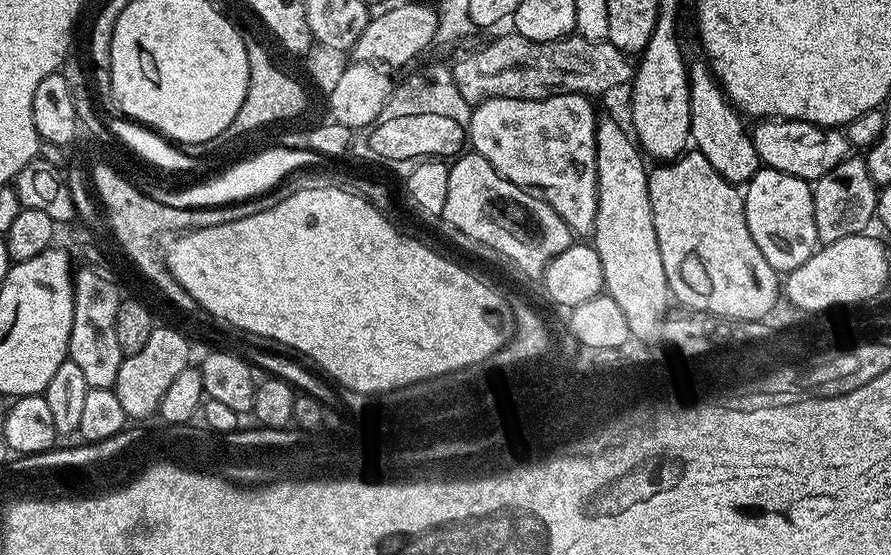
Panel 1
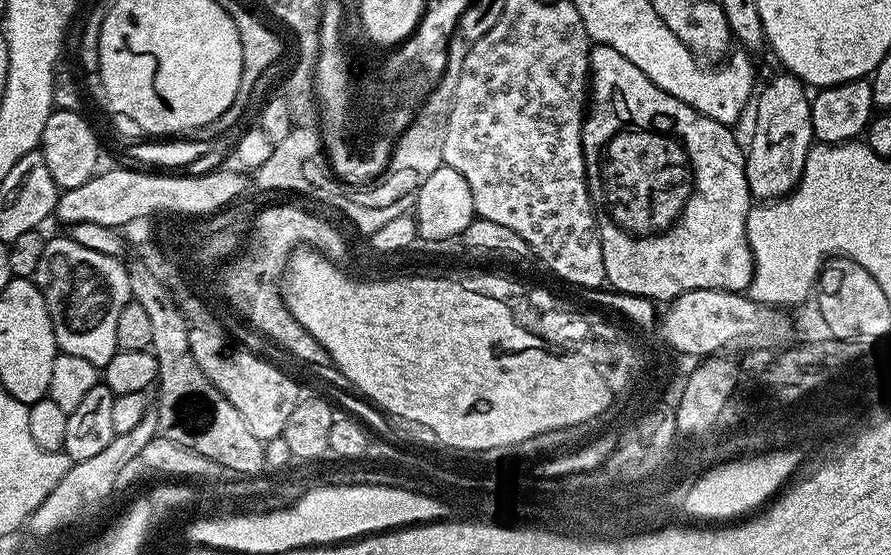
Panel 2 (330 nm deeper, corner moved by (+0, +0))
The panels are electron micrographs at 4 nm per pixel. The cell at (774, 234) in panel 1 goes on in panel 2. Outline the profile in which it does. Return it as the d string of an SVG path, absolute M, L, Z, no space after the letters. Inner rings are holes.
M783 74L784 76L776 76L764 89L759 89L758 95L754 100L754 108L756 104L756 125L752 128L752 145L747 145L746 155L744 158L744 169L746 170L746 178L748 179L748 188L752 191L753 197L760 202L771 202L781 199L788 195L789 192L795 190L796 185L799 184L801 178L804 176L804 168L808 165L808 151L814 146L814 137L812 134L812 119L810 118L810 110L812 105L810 103L809 93L806 91L805 85L800 79L791 74Z

